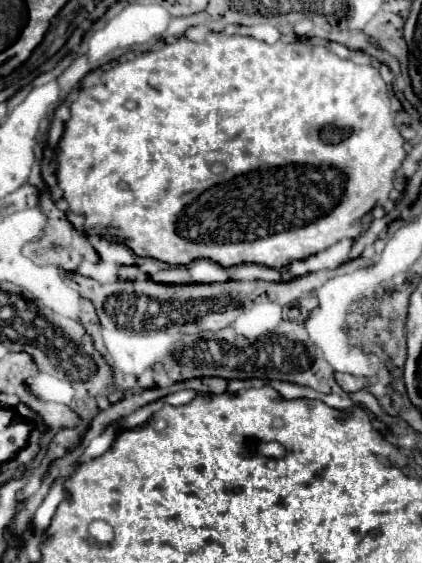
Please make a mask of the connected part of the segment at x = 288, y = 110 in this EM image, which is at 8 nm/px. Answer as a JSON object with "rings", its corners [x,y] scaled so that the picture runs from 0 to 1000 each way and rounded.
{"rings":[[[491,59],[481,76],[453,76],[429,66],[386,80],[372,94],[339,94],[310,108],[277,112],[258,126],[244,126],[230,151],[187,158],[187,172],[168,183],[168,208],[154,215],[154,233],[135,265],[135,329],[149,339],[149,353],[164,361],[164,371],[197,382],[201,417],[235,417],[268,432],[291,432],[329,456],[363,456],[400,471],[438,471],[486,456],[524,474],[614,467],[647,478],[666,478],[685,464],[770,446],[813,421],[851,421],[855,385],[893,361],[917,357],[922,339],[931,336],[936,304],[960,282],[955,243],[936,226],[917,158],[893,119],[841,115],[836,108],[803,105],[765,80],[732,91],[694,76],[661,73],[652,80],[633,80],[600,66],[543,66],[533,59]]]}

